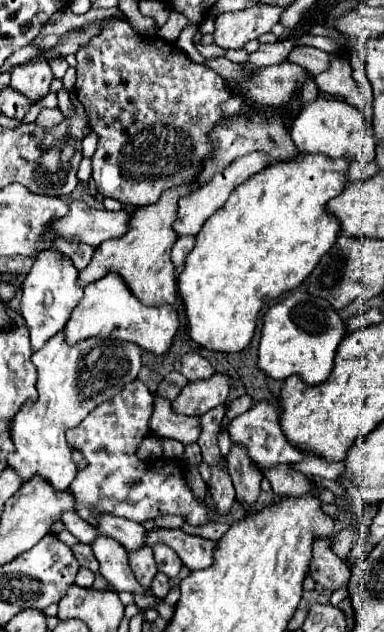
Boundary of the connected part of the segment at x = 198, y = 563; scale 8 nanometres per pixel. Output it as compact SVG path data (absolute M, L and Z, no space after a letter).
M166 528L148 532L148 546L154 546L158 542L168 542L190 570L208 568L214 562L212 558L216 548L214 540L206 540L200 536L190 536L182 530L166 530Z

